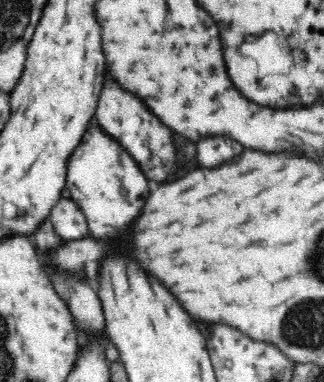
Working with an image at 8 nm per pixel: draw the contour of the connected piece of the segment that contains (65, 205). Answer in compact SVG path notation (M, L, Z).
M70 198L59 200L51 208L48 219L53 225L53 230L64 240L79 240L89 234L86 216Z

